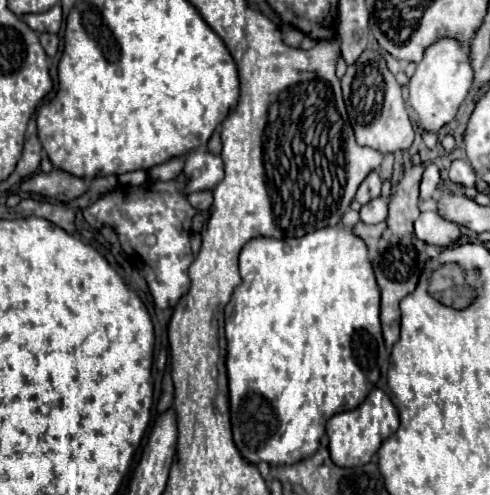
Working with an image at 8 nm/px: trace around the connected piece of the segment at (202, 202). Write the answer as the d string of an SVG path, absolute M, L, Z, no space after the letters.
M194 192L188 196L188 202L198 210L198 212L208 212L212 206L212 192Z

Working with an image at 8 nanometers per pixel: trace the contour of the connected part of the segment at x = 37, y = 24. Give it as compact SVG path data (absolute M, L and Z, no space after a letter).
M56 4L54 8L50 8L48 12L40 12L40 14L26 14L22 16L22 20L38 34L42 32L52 32L56 34L60 30L62 24L62 8L60 4Z

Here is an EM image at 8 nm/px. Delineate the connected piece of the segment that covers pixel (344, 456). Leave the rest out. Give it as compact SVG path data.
M374 388L358 408L336 414L328 420L326 434L330 440L328 448L330 448L332 462L336 466L344 466L344 468L368 464L372 460L372 456L378 452L380 444L388 436L392 436L398 430L398 426L400 426L400 416L398 416L396 406L392 404L392 400L388 398L386 392L382 392L380 388Z

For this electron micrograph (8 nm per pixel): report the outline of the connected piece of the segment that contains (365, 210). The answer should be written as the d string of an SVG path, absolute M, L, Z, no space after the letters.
M382 196L374 198L372 202L364 204L360 210L360 220L364 224L380 224L386 220L388 214L388 200L384 200Z

